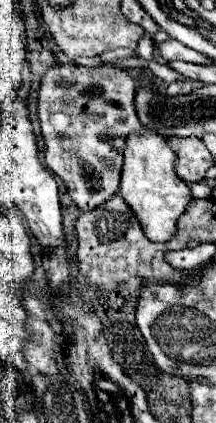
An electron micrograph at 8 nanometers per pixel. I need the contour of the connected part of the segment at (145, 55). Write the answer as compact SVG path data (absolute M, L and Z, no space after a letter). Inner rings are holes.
M145 33L140 39L140 45L136 49L136 55L138 55L138 58L146 61L152 61L154 59L154 41L148 34Z

